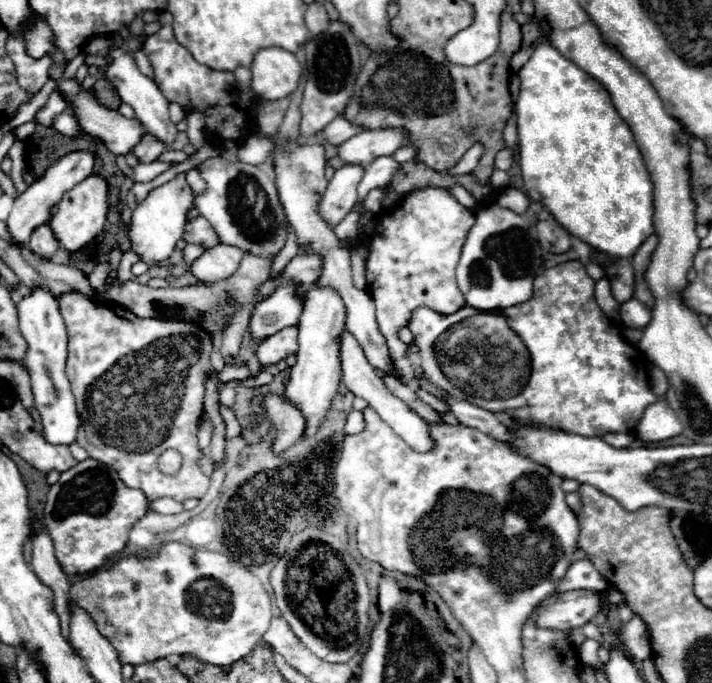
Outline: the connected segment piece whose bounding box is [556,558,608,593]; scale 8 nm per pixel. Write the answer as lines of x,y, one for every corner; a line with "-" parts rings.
578,560
574,562
566,576
560,580
556,592
566,592
566,590
594,590
594,592
604,592
608,588
608,582
598,574
598,570
592,566
590,560

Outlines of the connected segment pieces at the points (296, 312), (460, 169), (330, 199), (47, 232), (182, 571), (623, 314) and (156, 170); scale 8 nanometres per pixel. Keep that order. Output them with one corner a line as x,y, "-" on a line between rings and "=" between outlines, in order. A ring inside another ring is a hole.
286,284
276,288
262,302
258,302
250,318
252,336
262,340
280,332
282,328
298,326
302,314
302,302
298,298
300,292
302,292
300,286
=
474,144
464,156
462,156
462,160
456,164
456,166
452,166
450,170
446,170
446,172
440,172
440,174
448,174
448,176
460,176
460,174
470,174
476,166
478,166
478,160
480,160
480,156
482,156
482,152
484,152
484,148
482,148
482,144
=
346,164
334,172
334,178
328,182
328,188
318,208
318,212
330,226
342,222
344,216
354,208
358,200
356,188
362,176
364,176
364,166
360,164
=
44,224
44,226
40,226
40,228
34,230
28,246
30,246
30,250
34,254
38,254
44,260
52,260
54,254
58,252
58,242
56,242
52,230
48,228
48,224
=
164,542
150,556
124,556
108,568
96,570
70,586
68,602
86,610
98,632
114,644
120,662
132,666
174,654
192,656
214,666
230,666
262,640
272,620
270,596
244,564
224,554
196,550
180,542
=
630,298
620,306
620,320
628,328
644,328
650,322
650,318
652,318
650,310
636,298
=
156,160
152,164
138,164
138,166
134,166
134,182
150,182
158,174
168,170
170,166
172,166
172,162
162,162
162,160

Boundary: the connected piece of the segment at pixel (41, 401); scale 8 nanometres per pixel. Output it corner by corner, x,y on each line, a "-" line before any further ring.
34,286
30,294
26,294
18,302
18,318
20,318
20,332
28,342
26,354
26,368
32,378
32,392
36,400
36,410
42,416
44,438
50,444
72,444
76,440
76,432
80,426
80,418
76,412
74,396
70,392
70,382
66,378
66,326
58,308
58,296
52,294
48,288

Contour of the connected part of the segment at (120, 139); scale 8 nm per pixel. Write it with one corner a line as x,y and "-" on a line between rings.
54,52
54,66
52,66
52,70
50,70
50,76
58,80
58,88
60,88
60,92
66,96
66,100
72,104
72,112
74,112
74,116
78,118
82,130
88,132
88,134
92,134
92,136
96,136
96,138
100,138
100,140
106,144
106,148
108,148
114,156
128,154
128,152
142,140
142,136
144,136
144,128
142,128
140,120
136,120
136,118
124,118
118,110
108,110
108,108
100,106
100,104
96,102
96,98
92,96
92,92
82,90
82,86
80,86
74,78
72,78
72,80
62,80
60,76
62,76
64,66
66,66
66,64
64,64
64,60
62,60
62,54

